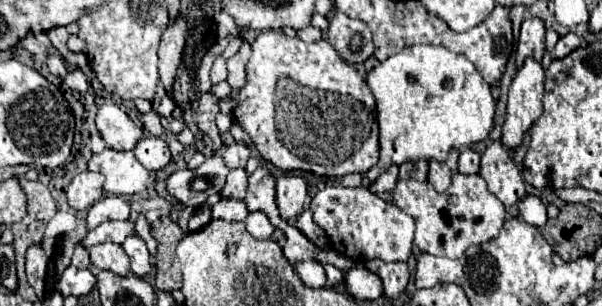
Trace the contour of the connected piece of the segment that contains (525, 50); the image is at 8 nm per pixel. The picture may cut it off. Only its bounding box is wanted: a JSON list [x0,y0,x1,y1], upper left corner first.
[516,17,544,67]

